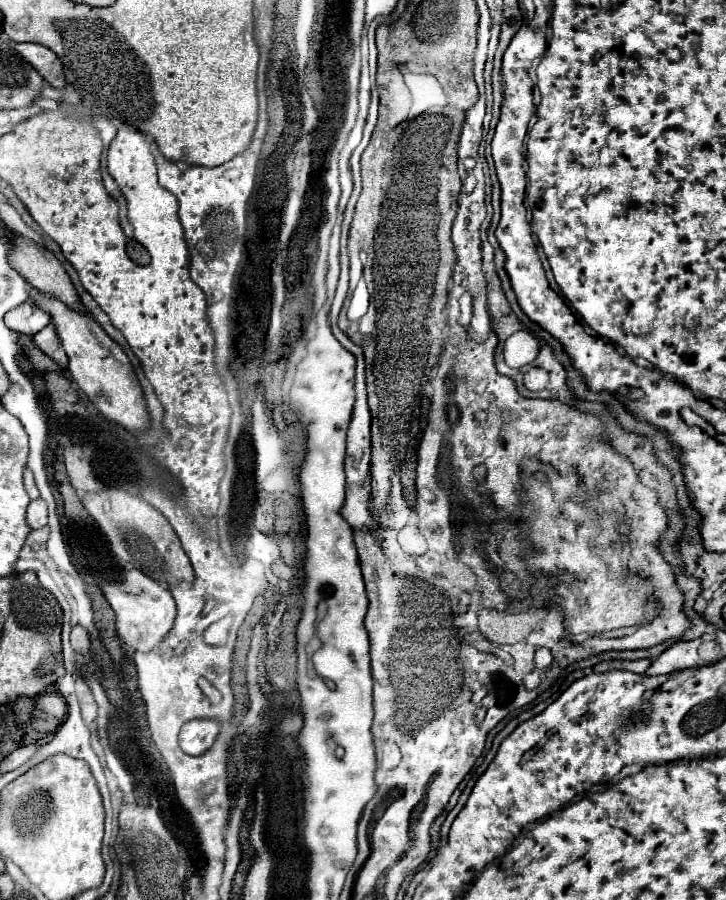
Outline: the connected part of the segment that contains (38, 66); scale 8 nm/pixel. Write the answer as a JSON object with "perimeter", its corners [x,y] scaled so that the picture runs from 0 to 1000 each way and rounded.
{"perimeter":[[[21,49],[21,56],[59,84],[62,91],[67,91],[76,98],[90,96],[87,71],[73,56],[56,49]]]}

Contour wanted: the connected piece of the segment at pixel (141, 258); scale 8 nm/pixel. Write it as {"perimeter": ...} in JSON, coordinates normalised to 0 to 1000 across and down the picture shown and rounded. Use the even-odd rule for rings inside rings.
{"perimeter":[[[178,267],[178,273],[175,273],[175,280],[178,280],[178,287],[194,296],[205,293],[205,282],[202,278],[189,269],[189,267]]]}

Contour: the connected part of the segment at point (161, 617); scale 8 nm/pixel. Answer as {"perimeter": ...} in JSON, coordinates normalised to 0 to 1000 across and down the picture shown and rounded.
{"perimeter":[[[169,631],[169,644],[147,647],[145,651],[139,651],[139,656],[158,680],[161,704],[172,718],[178,718],[183,722],[194,722],[194,724],[211,722],[227,709],[227,704],[236,700],[241,680],[244,680],[238,662],[230,653],[225,653],[211,642],[202,642],[194,633]]]}

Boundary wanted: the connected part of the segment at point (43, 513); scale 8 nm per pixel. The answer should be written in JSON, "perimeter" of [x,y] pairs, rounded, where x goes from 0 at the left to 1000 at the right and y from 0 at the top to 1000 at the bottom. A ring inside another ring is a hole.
{"perimeter":[[[45,556],[37,564],[37,582],[48,587],[59,587],[65,582],[65,562],[59,556]]]}

